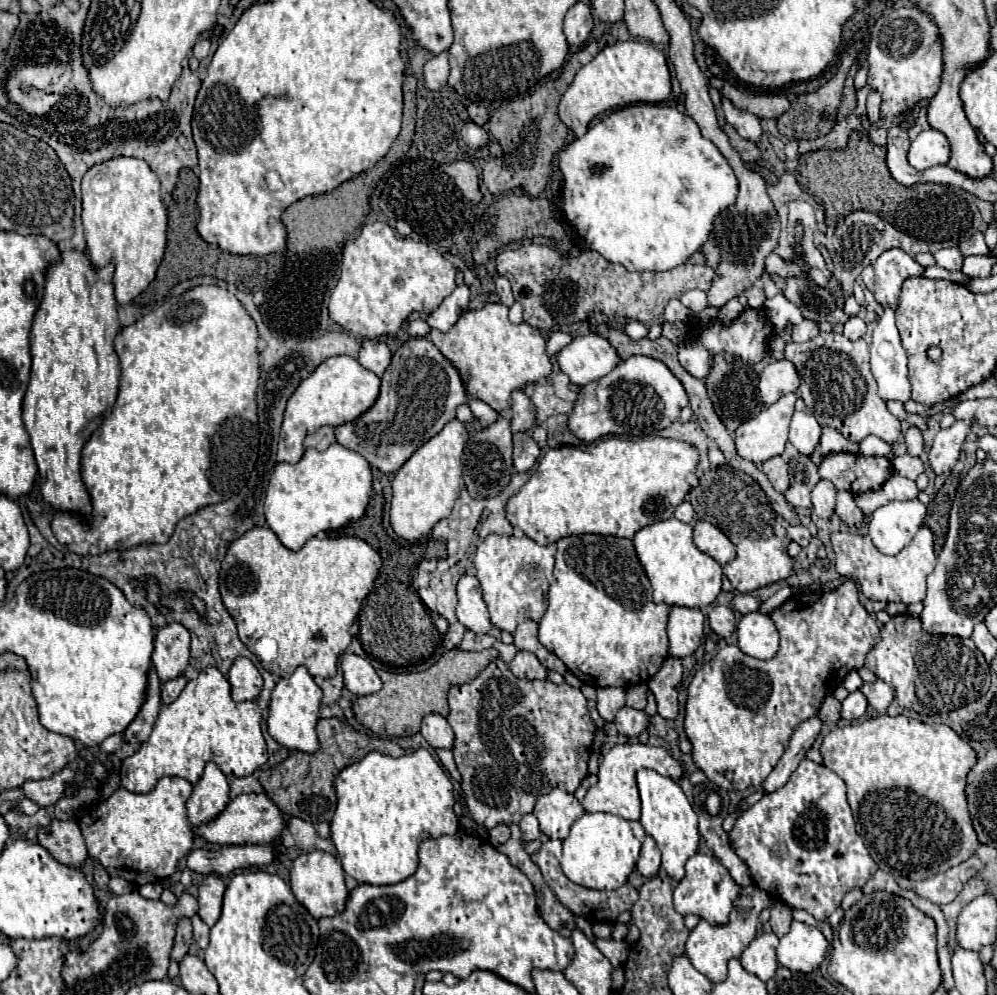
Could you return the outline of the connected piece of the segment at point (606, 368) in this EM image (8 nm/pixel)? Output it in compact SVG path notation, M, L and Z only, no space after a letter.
M592 333L574 337L572 343L558 353L560 371L578 387L602 379L618 365L618 361L614 347L604 337Z

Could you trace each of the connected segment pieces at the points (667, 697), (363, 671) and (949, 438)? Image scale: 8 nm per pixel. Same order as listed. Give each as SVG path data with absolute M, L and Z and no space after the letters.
M666 659L662 669L648 681L656 703L658 715L664 719L676 719L678 715L678 691L676 685L682 679L682 661L680 659Z
M344 653L340 659L340 665L344 673L344 687L350 693L362 697L362 695L372 695L380 691L382 681L368 659L354 653Z
M972 419L956 421L952 427L938 431L934 445L930 449L930 465L936 475L950 473L954 469L962 443L966 441L966 435L970 431L972 431Z

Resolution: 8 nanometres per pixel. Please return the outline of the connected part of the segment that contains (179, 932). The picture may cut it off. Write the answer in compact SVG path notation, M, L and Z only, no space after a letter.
M182 917L176 925L176 937L174 937L174 947L172 947L172 957L176 961L182 959L182 955L186 955L188 951L188 945L190 945L190 939L192 939L192 925L190 925L190 919L188 917Z

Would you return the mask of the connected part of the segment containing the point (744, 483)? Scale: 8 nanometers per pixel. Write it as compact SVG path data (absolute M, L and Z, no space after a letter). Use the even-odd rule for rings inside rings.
M728 463L710 467L688 493L688 501L702 521L716 525L736 545L736 559L724 565L724 575L736 591L748 593L790 577L794 561L786 553L790 543L786 539L788 523L770 507L766 493L750 475L730 467Z

